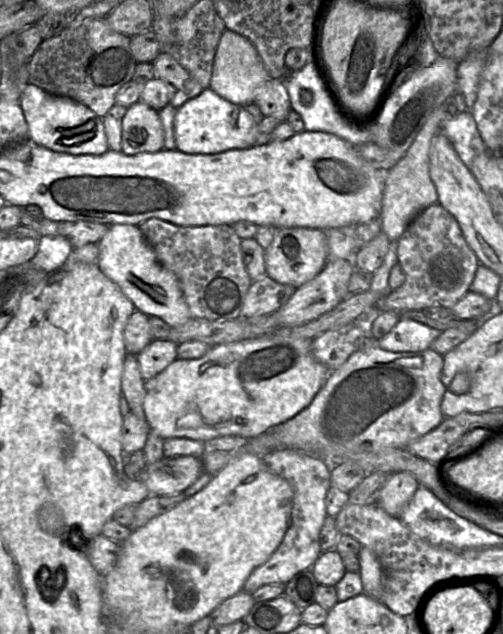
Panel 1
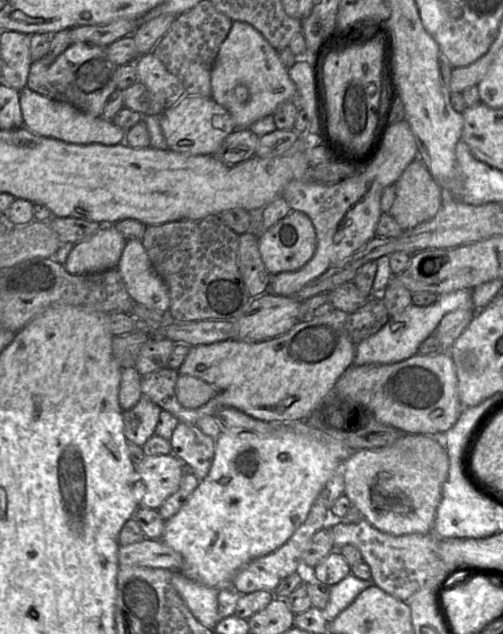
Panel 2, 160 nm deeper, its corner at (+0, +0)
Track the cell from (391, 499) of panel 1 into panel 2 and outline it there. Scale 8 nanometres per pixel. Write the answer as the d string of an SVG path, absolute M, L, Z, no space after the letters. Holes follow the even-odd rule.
M402 434L391 446L353 452L342 465L345 493L371 525L394 536L433 532L449 457L442 436Z

